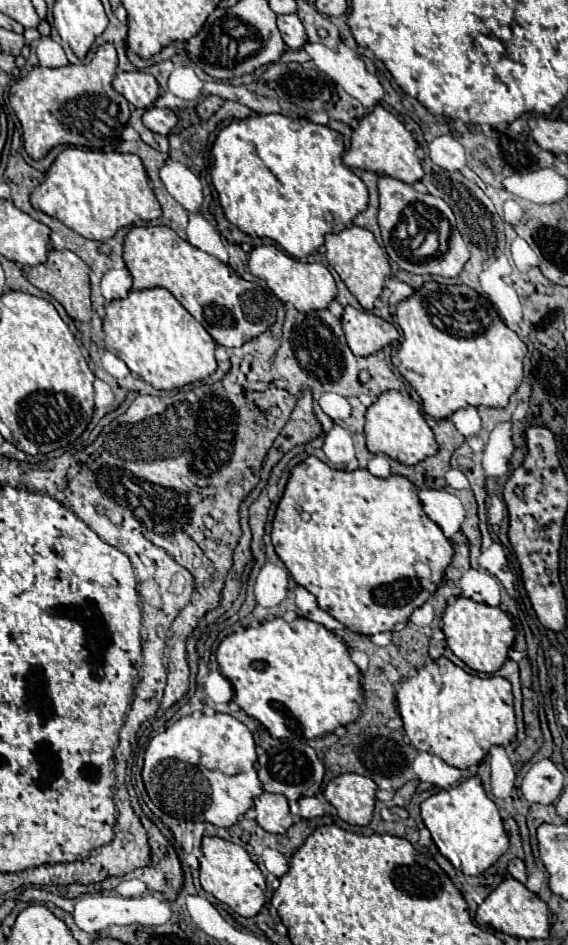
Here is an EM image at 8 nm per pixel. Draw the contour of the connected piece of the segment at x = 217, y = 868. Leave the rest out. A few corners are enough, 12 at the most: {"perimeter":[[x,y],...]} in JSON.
{"perimeter":[[203,837],[201,887],[243,917],[265,903],[265,877],[231,841]]}

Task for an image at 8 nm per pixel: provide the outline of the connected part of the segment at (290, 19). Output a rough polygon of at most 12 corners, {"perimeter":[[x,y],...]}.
{"perimeter":[[295,13],[279,15],[277,27],[291,49],[307,41]]}

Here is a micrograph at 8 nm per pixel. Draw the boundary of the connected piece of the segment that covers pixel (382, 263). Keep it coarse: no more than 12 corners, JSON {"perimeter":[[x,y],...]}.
{"perimeter":[[349,225],[325,237],[329,265],[371,311],[391,265],[375,235]]}

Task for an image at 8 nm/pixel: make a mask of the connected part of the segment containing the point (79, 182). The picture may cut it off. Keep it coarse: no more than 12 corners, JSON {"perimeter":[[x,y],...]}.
{"perimeter":[[67,147],[31,205],[97,241],[161,205],[137,155]]}

